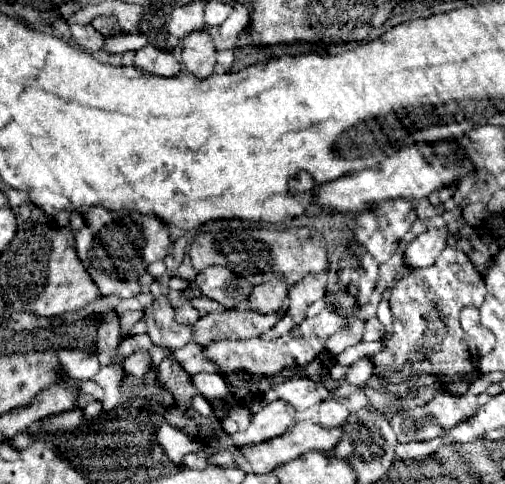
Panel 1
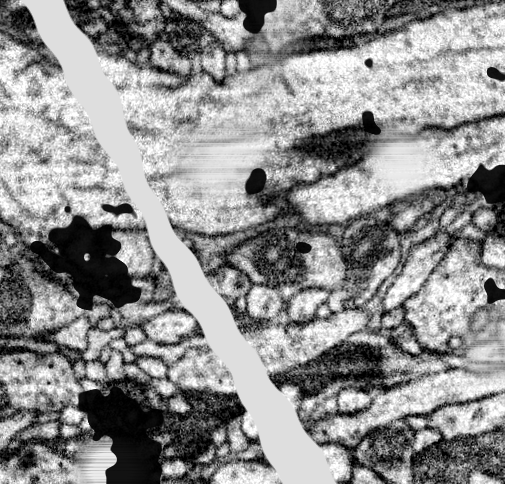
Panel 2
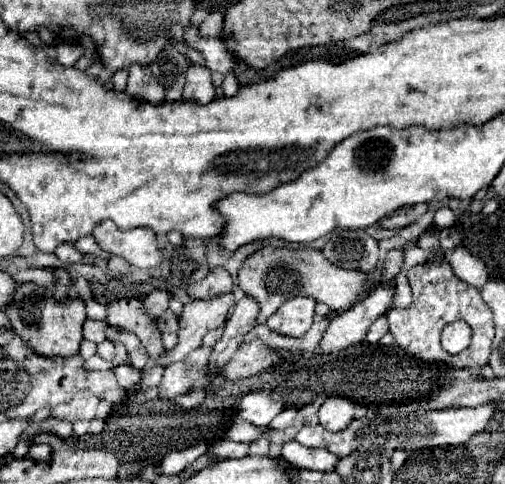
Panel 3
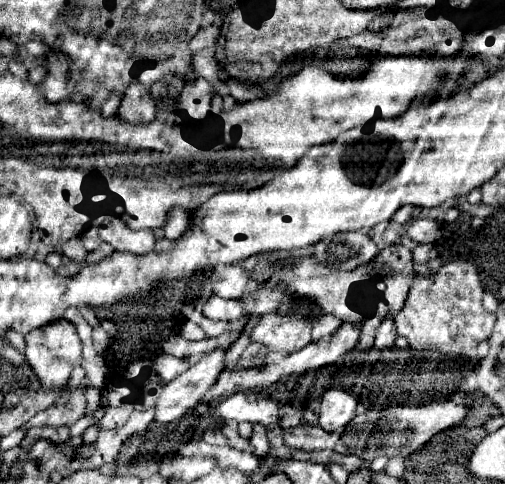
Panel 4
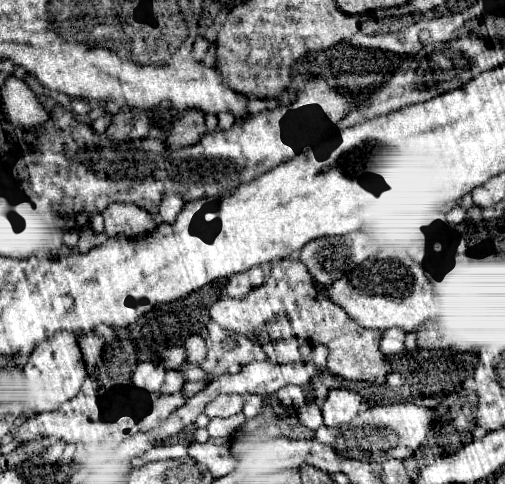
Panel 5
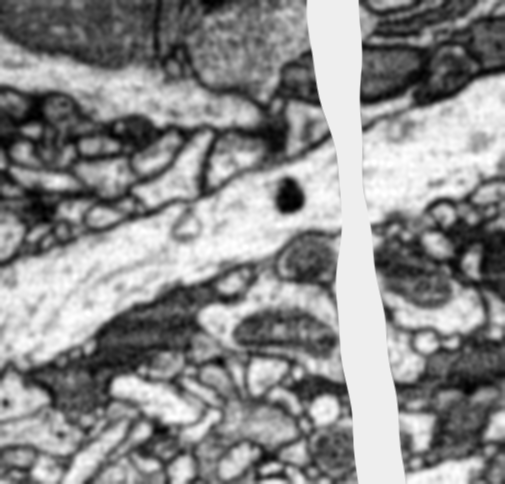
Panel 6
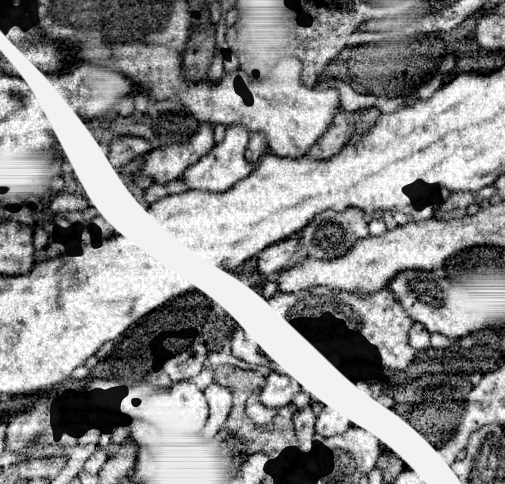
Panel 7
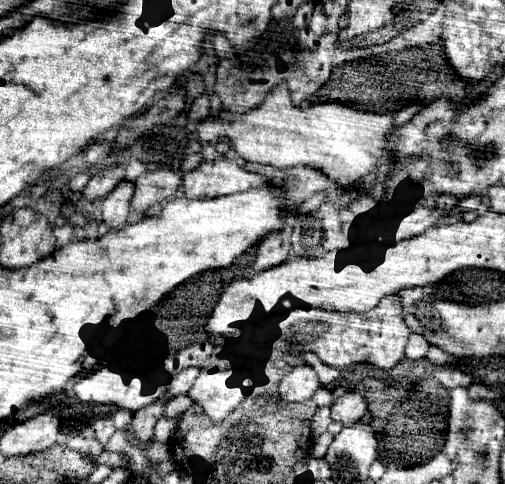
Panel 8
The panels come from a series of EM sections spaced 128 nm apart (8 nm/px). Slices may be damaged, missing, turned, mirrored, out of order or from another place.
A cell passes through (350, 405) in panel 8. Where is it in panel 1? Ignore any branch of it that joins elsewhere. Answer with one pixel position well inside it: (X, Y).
(332, 413)

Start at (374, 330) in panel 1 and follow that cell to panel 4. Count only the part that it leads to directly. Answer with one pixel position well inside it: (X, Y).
(385, 339)

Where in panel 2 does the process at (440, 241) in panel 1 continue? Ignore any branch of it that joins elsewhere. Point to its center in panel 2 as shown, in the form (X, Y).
(423, 258)

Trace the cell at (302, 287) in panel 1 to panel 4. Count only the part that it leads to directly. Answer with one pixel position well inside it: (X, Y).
(282, 333)

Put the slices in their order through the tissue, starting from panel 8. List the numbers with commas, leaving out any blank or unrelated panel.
8, 7, 6, 5, 4, 3, 2, 1

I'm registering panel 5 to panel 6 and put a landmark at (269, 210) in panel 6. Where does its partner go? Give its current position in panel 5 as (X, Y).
(282, 208)

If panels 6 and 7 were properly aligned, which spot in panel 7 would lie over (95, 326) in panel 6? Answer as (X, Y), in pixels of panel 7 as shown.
(116, 332)

